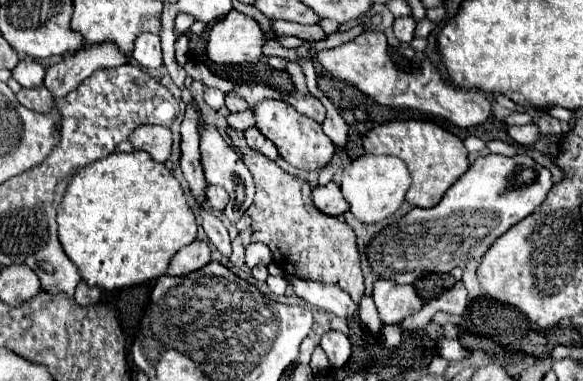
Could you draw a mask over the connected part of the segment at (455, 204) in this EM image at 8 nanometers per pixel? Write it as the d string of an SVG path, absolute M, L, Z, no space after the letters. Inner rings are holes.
M477 157L469 171L449 187L435 207L413 207L405 217L379 231L365 245L365 259L377 275L395 279L397 283L413 283L423 273L449 273L453 267L465 265L469 259L481 259L497 237L523 217L531 215L545 201L549 189L549 169L541 167L531 157ZM517 167L531 167L535 171L535 181L529 185L509 187L509 177L513 177Z

